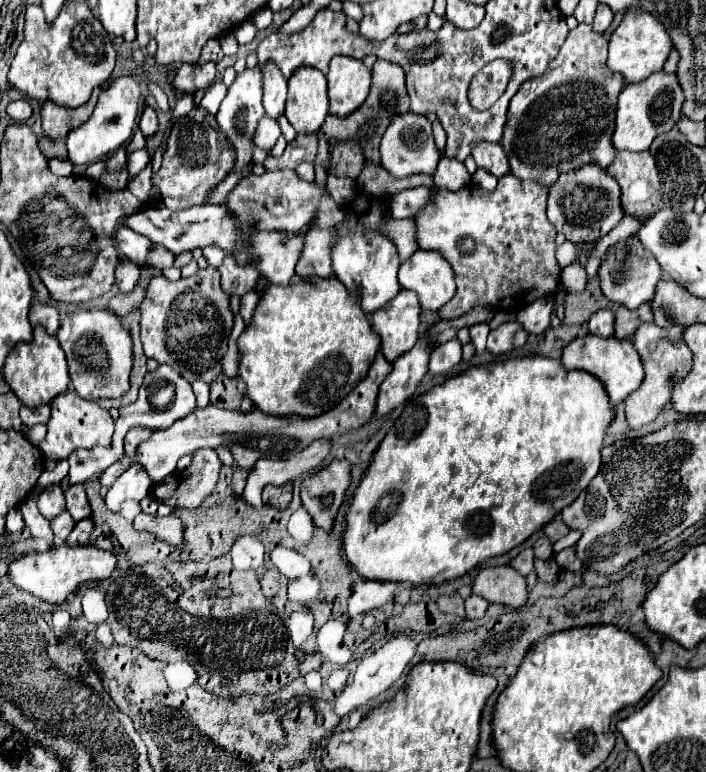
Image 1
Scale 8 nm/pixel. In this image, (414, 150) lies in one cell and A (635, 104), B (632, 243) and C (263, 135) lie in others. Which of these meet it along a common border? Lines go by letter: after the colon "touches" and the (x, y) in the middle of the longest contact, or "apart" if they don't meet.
A: apart
B: apart
C: apart

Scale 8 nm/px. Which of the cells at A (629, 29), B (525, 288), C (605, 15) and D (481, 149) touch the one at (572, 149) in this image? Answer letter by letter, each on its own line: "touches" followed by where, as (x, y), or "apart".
A: touches (607, 64)
B: touches (528, 180)
C: touches (595, 30)
D: touches (505, 156)

